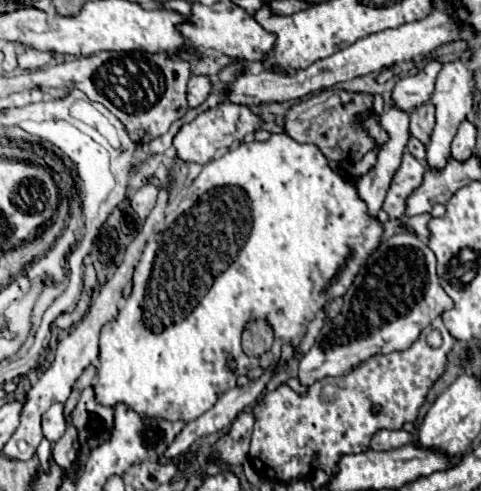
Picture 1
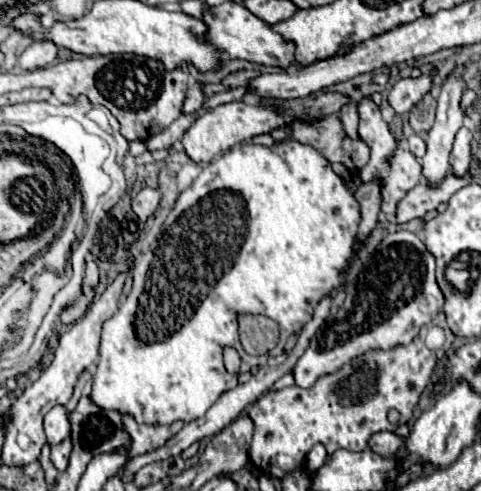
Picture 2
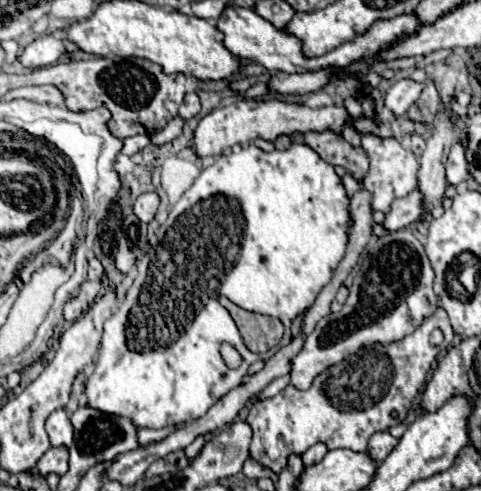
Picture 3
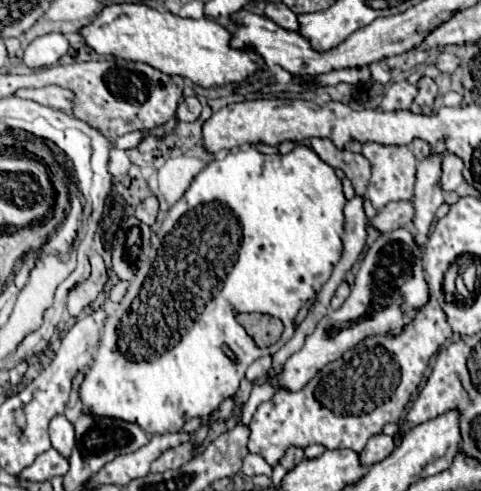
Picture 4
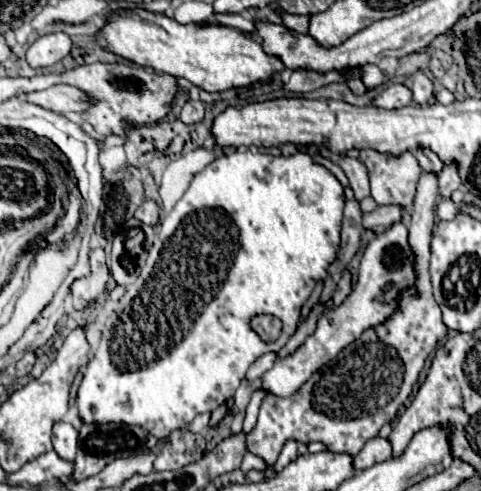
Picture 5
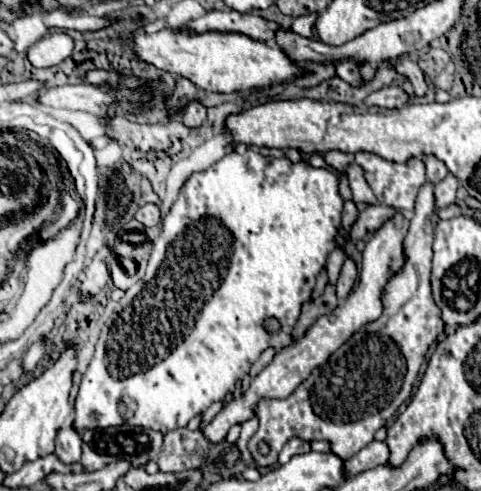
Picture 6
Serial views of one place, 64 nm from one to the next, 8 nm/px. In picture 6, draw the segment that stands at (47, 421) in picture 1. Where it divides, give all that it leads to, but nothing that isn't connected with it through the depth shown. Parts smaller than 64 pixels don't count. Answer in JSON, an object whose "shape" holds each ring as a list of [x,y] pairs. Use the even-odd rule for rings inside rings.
{"shape":[[[64,426],[56,436],[56,452],[60,462],[78,464],[82,458],[82,438],[72,426]]]}

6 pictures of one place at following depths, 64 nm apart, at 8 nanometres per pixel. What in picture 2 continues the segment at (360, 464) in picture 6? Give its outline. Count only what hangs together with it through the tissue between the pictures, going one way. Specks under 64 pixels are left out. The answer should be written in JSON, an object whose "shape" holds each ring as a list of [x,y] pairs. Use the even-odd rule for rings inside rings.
{"shape":[[[376,432],[370,438],[370,448],[382,456],[382,458],[390,458],[396,454],[396,448],[400,448],[400,444],[404,444],[404,438],[396,436],[394,432]]]}

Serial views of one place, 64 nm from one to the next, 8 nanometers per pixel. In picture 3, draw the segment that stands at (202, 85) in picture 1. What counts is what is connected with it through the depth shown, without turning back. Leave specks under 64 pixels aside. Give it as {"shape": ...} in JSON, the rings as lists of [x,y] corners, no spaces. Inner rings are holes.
{"shape":[[[196,92],[186,94],[186,98],[184,98],[178,114],[180,114],[184,120],[190,120],[190,118],[194,118],[198,112],[200,112],[200,100],[198,100]]]}

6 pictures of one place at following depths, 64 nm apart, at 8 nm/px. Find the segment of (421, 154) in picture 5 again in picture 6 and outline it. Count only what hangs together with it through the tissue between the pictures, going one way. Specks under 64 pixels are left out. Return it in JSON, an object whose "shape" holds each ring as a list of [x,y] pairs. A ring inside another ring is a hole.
{"shape":[[[426,156],[424,164],[426,164],[426,176],[428,176],[430,182],[440,182],[440,180],[446,178],[448,168],[440,160],[436,160],[434,156]]]}

